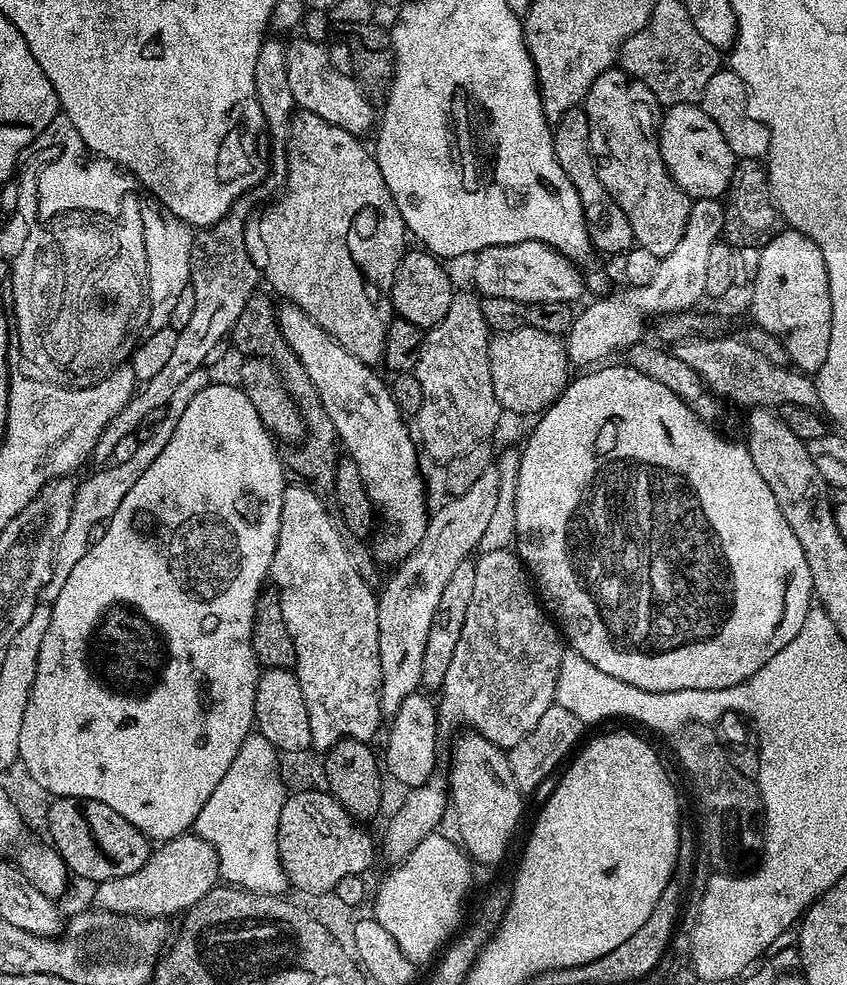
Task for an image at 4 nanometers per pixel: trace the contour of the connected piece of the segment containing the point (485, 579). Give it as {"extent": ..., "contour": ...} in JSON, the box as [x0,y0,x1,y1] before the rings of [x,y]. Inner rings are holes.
{"extent":[438,548,566,750],"contour":[[[503,548],[502,550],[480,552],[475,557],[475,561],[474,594],[470,597],[470,606],[466,609],[466,622],[462,622],[462,635],[458,637],[458,647],[454,649],[454,658],[450,658],[450,670],[446,670],[444,686],[438,692],[438,696],[440,696],[440,700],[438,699],[438,720],[441,725],[464,724],[460,726],[482,734],[490,742],[508,750],[518,746],[518,742],[522,742],[522,738],[526,738],[526,734],[530,734],[534,730],[534,726],[538,726],[542,714],[546,714],[546,710],[554,703],[556,683],[558,682],[558,666],[562,662],[562,654],[566,648],[562,643],[562,633],[559,627],[542,607],[541,601],[538,599],[537,589],[515,551]]]}

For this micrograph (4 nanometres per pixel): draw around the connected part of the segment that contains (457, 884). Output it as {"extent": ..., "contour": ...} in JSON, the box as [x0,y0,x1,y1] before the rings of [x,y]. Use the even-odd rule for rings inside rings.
{"extent":[380,831,472,966],"contour":[[[434,831],[422,838],[422,842],[418,842],[418,846],[414,846],[414,850],[410,850],[410,854],[399,861],[393,867],[396,869],[380,884],[388,899],[384,908],[388,917],[383,921],[386,930],[390,938],[398,942],[398,948],[417,966],[423,966],[436,951],[437,955],[461,927],[460,907],[464,904],[468,879],[472,876],[468,869],[470,860],[463,847],[451,835],[440,835],[439,831]]]}

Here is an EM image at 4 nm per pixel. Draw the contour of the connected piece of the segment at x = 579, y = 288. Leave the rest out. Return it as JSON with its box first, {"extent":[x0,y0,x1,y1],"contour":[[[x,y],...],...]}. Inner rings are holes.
{"extent":[472,242,586,306],"contour":[[[518,242],[517,244],[491,244],[486,250],[477,252],[472,264],[472,280],[475,291],[480,296],[494,298],[514,298],[514,302],[522,302],[525,306],[534,302],[566,302],[572,304],[586,292],[586,280],[580,277],[575,263],[567,260],[560,252],[555,252],[542,242]]]}

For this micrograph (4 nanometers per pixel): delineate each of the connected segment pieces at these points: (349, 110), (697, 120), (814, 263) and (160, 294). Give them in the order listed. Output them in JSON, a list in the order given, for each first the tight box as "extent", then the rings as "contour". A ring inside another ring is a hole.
[{"extent":[286,38,374,137],"contour":[[[297,38],[286,47],[286,78],[290,81],[290,90],[294,94],[297,109],[318,114],[330,126],[340,126],[342,130],[363,137],[364,132],[371,133],[374,128],[374,105],[360,92],[360,87],[347,71],[339,72],[328,57],[327,47],[312,40]]]},{"extent":[660,103,738,201],"contour":[[[699,103],[674,104],[663,113],[660,121],[660,153],[664,159],[666,170],[670,173],[670,175],[672,175],[672,181],[675,182],[675,184],[678,185],[678,187],[680,187],[680,189],[683,190],[693,201],[720,200],[721,197],[723,197],[728,191],[728,187],[730,186],[730,178],[734,174],[734,170],[736,169],[738,163],[738,157],[730,150],[730,146],[726,146],[726,138],[722,138],[722,130],[718,130],[718,126],[714,126],[714,122],[710,118],[710,114],[706,114],[704,109],[700,107]]]},{"extent":[750,230,830,373],"contour":[[[781,230],[770,242],[760,249],[758,276],[750,283],[752,316],[755,327],[768,331],[781,340],[785,347],[791,367],[805,373],[820,371],[822,362],[826,362],[826,350],[830,350],[830,286],[826,274],[826,262],[822,262],[822,250],[806,238],[806,234]]]},{"extent":[141,202,194,325],"contour":[[[155,202],[141,203],[142,238],[146,250],[146,304],[149,325],[167,325],[170,314],[174,310],[174,302],[178,302],[178,294],[189,287],[190,250],[194,229],[186,222],[182,222],[170,210]]]}]

